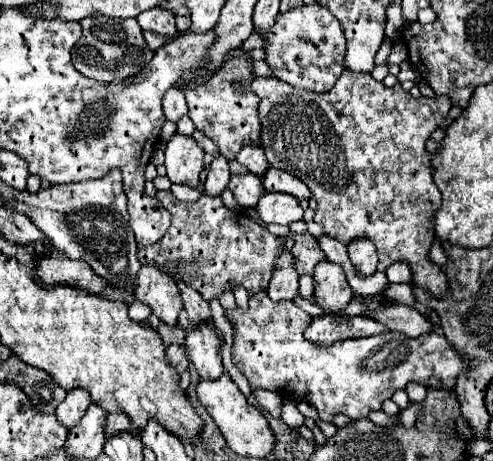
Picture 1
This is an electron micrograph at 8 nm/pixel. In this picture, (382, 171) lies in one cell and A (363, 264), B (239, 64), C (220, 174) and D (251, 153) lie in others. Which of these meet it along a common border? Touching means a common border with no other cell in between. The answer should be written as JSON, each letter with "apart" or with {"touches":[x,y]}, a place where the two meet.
{"A":{"touches":[372,243]},"B":{"touches":[257,108]},"C":"apart","D":{"touches":[265,155]}}

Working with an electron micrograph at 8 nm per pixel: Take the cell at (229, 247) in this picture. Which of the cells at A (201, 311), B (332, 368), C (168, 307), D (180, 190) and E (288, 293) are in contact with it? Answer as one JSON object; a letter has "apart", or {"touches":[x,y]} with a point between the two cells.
{"A":{"touches":[192,287]},"B":{"touches":[258,291]},"C":{"touches":[161,268]},"D":{"touches":[181,200]},"E":{"touches":[275,263]}}

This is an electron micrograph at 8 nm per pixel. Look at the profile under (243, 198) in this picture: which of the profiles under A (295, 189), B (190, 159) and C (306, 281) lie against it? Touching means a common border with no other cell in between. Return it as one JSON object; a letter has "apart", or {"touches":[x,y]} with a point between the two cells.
{"A":{"touches":[261,184]},"B":"apart","C":"apart"}

